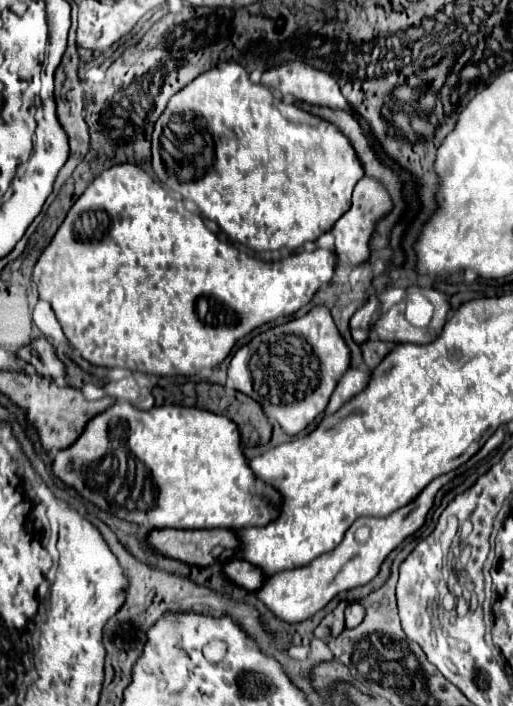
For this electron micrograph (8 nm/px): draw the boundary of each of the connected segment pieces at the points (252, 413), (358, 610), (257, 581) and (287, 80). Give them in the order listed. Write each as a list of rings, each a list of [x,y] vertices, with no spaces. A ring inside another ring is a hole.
[[[245,396],[245,412],[237,418],[237,428],[241,434],[241,446],[265,444],[271,438],[271,424],[267,422],[261,406]]]
[[[351,602],[347,606],[347,610],[345,610],[345,626],[347,628],[355,628],[363,620],[363,616],[365,616],[363,606],[359,602]]]
[[[237,556],[233,560],[229,560],[229,564],[221,566],[221,574],[227,580],[231,580],[233,584],[237,584],[237,586],[241,586],[241,588],[245,588],[249,592],[255,592],[263,582],[261,570],[255,568],[253,564],[237,558]]]
[[[287,62],[267,70],[261,78],[261,84],[279,90],[283,96],[293,94],[301,102],[351,110],[339,90],[339,84],[329,74],[301,62]]]

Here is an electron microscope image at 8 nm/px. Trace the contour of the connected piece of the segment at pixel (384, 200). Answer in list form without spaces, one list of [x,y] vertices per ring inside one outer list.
[[[361,178],[353,190],[353,202],[351,208],[337,220],[333,226],[333,236],[335,236],[335,252],[351,266],[355,268],[359,262],[365,262],[369,258],[369,248],[367,242],[371,238],[371,232],[375,228],[375,222],[391,210],[391,200],[385,192],[385,188],[379,184],[375,178]]]

